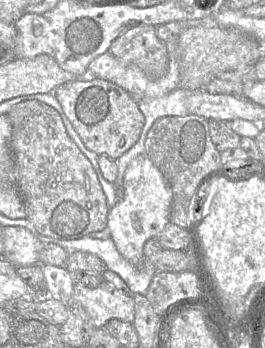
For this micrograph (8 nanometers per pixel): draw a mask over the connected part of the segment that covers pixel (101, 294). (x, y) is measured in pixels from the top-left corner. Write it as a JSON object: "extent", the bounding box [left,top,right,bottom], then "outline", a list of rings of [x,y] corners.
{"extent":[73,281,134,328],"outline":[[[105,281],[96,288],[74,284],[73,302],[86,310],[95,328],[103,328],[111,319],[134,322],[133,294],[125,293]]]}

